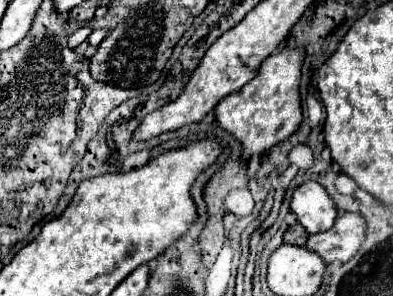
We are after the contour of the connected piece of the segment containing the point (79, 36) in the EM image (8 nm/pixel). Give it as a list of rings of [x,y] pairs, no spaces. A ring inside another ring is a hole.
[[[82,27],[76,30],[72,35],[68,38],[68,47],[69,48],[76,48],[81,43],[86,41],[87,37],[92,33],[93,29],[90,27]]]

